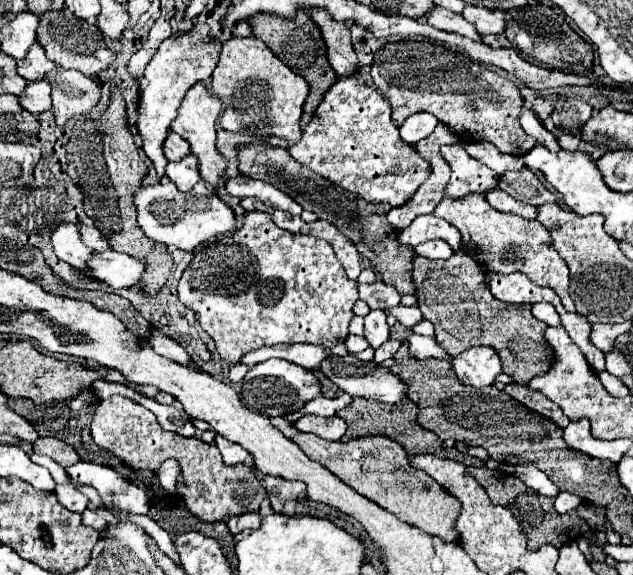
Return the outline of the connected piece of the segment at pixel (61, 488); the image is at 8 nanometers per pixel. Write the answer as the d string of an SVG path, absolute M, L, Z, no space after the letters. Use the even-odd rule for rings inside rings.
M57 484L55 486L55 490L53 490L55 494L57 494L57 500L61 502L61 506L65 506L67 510L71 510L71 512L83 512L85 508L87 508L87 496L85 494L81 494L75 486L71 486L71 484Z

